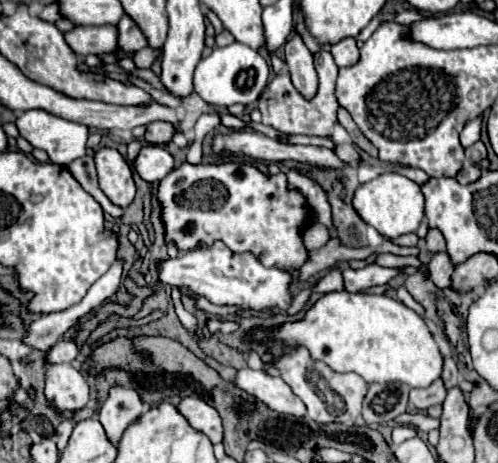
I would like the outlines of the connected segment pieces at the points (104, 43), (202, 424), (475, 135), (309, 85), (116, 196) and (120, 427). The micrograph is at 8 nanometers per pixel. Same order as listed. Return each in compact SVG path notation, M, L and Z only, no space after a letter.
M74 27L64 33L66 43L78 55L98 55L118 51L116 47L116 27Z
M184 397L180 401L180 405L178 405L178 411L190 421L190 425L194 429L198 429L204 435L208 435L214 445L222 443L222 437L224 437L222 417L204 399L200 399L200 397Z
M482 117L470 121L470 123L464 127L464 131L462 131L462 135L460 135L460 143L462 143L464 149L470 147L470 145L474 145L476 141L480 141L480 125L482 125Z
M294 33L286 45L284 45L284 53L286 53L286 65L288 71L292 75L292 83L294 87L306 95L308 99L314 95L316 85L318 85L318 77L314 71L314 63L312 63L312 53L310 49L304 45L302 35Z
M108 147L98 149L94 153L94 161L98 169L100 189L114 205L126 209L136 193L130 165L116 149L108 149Z
M114 387L110 389L110 397L102 403L100 423L106 427L106 435L112 443L118 443L126 427L144 413L144 403L140 401L134 389Z

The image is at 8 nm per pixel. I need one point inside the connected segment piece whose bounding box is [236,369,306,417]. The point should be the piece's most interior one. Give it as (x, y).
(273, 391)

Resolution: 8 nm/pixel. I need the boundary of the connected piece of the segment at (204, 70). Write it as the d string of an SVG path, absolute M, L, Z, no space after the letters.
M234 41L228 47L216 47L208 57L200 59L194 71L194 91L206 103L216 107L228 107L234 103L250 105L260 97L262 89L268 83L268 75L270 75L270 65L262 57L262 53Z

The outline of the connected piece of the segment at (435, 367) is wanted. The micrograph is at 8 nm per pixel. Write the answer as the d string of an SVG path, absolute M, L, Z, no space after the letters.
M326 293L308 307L300 321L286 321L280 327L254 327L244 339L260 345L272 341L294 349L302 345L314 361L326 363L332 371L354 371L366 383L402 381L410 387L428 387L442 373L442 355L424 319L388 295Z

